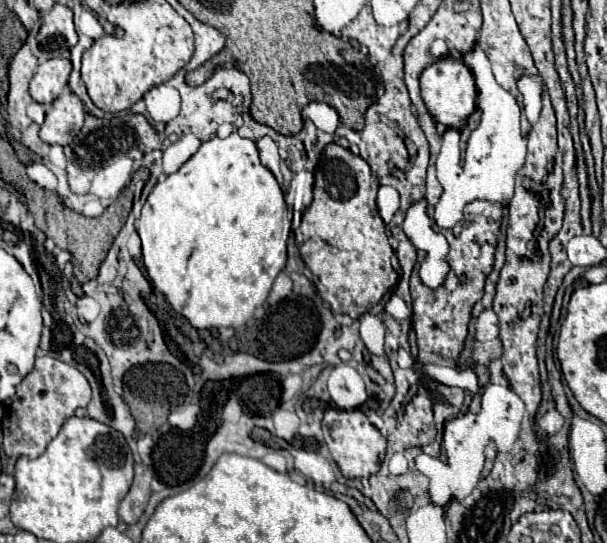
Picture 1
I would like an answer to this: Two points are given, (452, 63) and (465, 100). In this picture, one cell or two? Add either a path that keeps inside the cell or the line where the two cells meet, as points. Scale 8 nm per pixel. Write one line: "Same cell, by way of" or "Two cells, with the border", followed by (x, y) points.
Same cell, by way of (455, 85), (467, 91)

